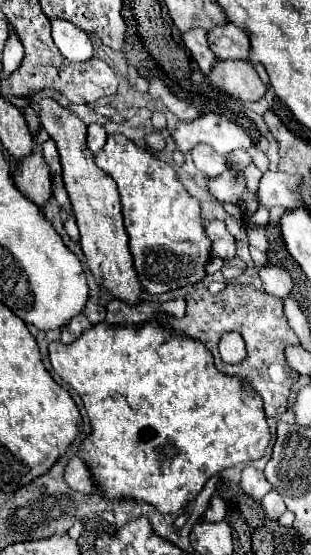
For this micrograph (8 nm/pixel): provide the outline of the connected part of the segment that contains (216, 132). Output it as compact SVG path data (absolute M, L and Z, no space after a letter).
M203 114L193 122L179 122L173 140L181 152L191 152L195 144L209 144L221 156L237 148L251 148L257 142L241 124L217 114Z

